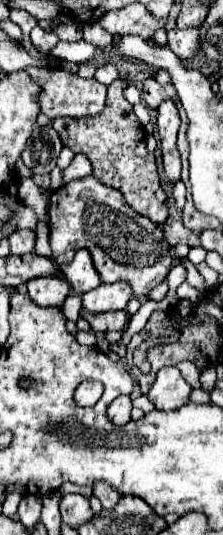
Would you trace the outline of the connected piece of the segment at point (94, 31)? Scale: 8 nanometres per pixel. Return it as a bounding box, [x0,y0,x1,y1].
[83,22,113,46]

